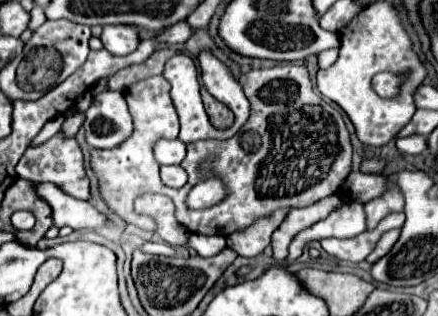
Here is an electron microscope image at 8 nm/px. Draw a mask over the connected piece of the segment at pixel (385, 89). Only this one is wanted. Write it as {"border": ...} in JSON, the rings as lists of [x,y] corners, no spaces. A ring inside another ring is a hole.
{"border":[[[382,72],[382,74],[376,74],[376,76],[372,78],[372,88],[374,88],[380,96],[388,98],[388,96],[396,94],[396,86],[400,86],[400,80],[402,80],[402,78],[396,76],[396,74]],[[376,78],[378,78],[378,88],[376,88]]]}

